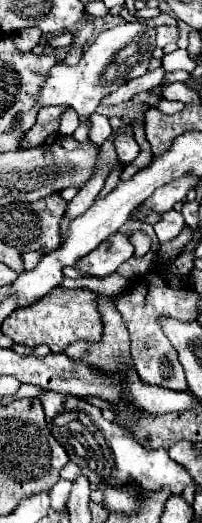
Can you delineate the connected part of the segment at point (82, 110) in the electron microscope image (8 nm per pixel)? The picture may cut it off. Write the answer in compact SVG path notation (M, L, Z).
M127 22L119 24L111 30L101 32L95 42L85 50L81 62L77 66L67 66L63 62L55 64L45 78L43 90L41 90L41 106L51 106L51 104L67 104L79 114L79 128L73 137L79 142L90 141L85 120L89 114L95 112L99 106L99 100L111 92L115 92L121 84L143 76L147 72L147 66L151 62L151 52L155 50L155 28L145 26L143 22Z

